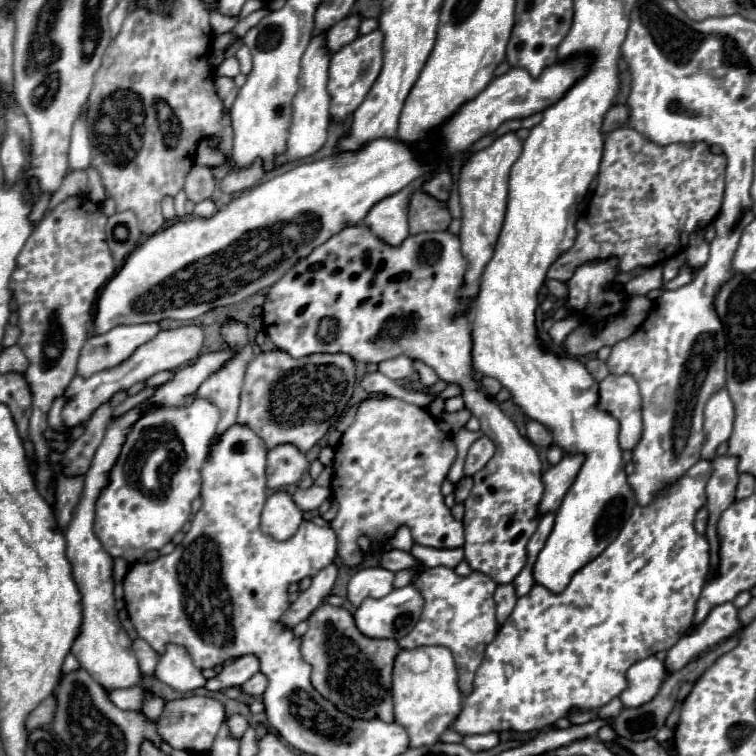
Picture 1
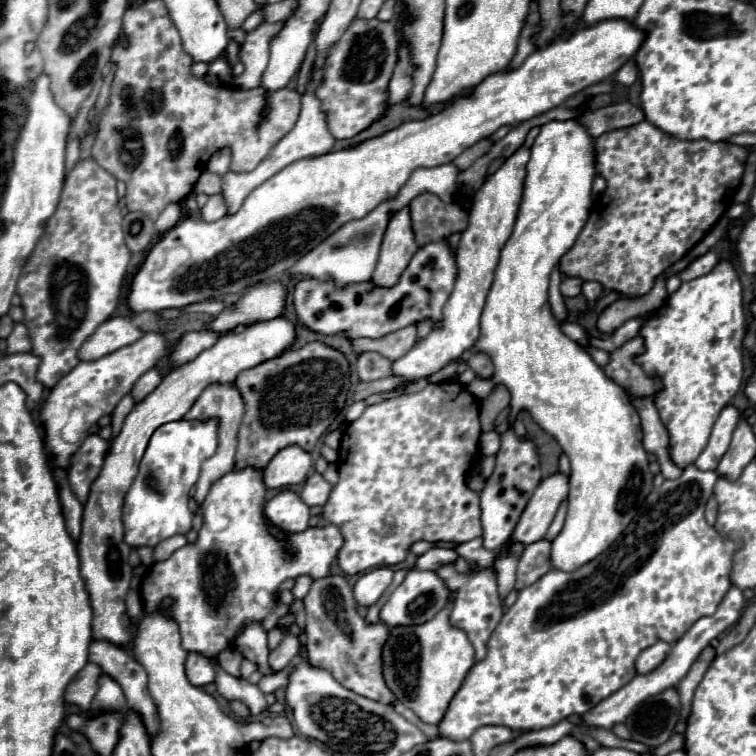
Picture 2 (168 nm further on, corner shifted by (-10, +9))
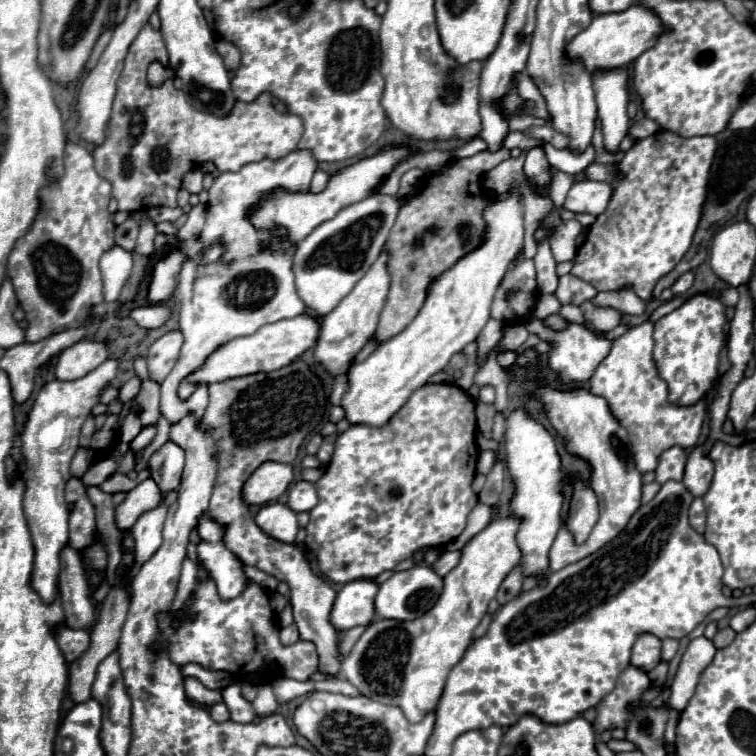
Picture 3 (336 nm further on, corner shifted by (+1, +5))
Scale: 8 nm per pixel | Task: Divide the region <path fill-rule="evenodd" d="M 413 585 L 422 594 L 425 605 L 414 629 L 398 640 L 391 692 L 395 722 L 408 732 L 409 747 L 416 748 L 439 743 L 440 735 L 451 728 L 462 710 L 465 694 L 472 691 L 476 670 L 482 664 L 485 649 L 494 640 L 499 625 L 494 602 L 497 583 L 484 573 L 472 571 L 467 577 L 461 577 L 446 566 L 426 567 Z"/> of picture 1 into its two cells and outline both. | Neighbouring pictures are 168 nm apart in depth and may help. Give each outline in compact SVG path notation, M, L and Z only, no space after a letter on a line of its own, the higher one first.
M448 567L423 568L413 583L425 600L422 615L414 629L398 640L399 648L414 649L420 646L442 646L453 653L458 673L458 686L463 694L472 691L476 670L484 660L485 649L498 632L496 621L496 603L494 580L472 571L467 577L461 577Z
M420 646L414 649L399 648L392 669L392 701L395 722L408 732L409 747L423 747L439 743L439 737L451 728L462 710L465 694L458 686L458 673L450 649L442 646Z

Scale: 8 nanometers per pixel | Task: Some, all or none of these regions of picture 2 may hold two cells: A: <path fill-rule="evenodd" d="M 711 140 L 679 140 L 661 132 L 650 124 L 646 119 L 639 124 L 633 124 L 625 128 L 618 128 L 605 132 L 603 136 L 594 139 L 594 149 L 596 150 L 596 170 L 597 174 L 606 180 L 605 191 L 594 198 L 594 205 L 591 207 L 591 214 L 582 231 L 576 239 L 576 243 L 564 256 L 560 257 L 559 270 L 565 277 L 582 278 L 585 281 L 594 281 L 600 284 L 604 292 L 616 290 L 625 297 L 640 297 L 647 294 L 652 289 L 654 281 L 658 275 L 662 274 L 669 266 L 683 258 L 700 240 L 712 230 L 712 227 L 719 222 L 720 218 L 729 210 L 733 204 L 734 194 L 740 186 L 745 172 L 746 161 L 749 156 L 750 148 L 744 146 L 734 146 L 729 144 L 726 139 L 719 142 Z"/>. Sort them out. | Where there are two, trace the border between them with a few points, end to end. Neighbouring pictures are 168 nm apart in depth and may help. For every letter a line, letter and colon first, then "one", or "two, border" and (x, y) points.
A: one

